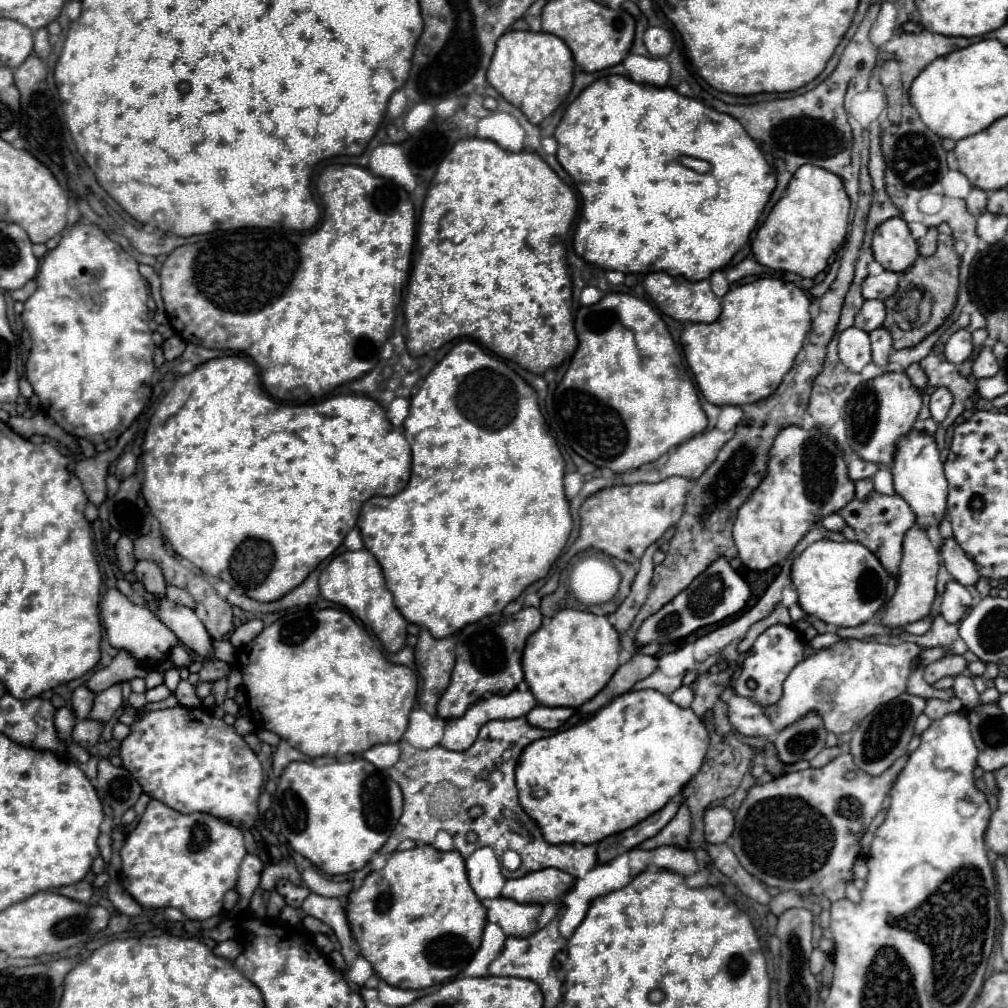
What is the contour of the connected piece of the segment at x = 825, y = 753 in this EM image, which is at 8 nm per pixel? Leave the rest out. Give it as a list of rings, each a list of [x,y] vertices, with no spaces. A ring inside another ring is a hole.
[[[826,747],[826,749],[822,749],[812,761],[810,761],[810,765],[812,767],[824,767],[824,765],[828,765],[832,759],[836,759],[840,755],[840,747]]]

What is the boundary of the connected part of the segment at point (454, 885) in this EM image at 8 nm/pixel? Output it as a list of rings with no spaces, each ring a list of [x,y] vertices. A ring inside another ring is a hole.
[[[432,845],[394,851],[384,869],[370,873],[360,889],[350,891],[346,917],[360,947],[360,955],[370,961],[382,981],[400,989],[428,989],[458,977],[482,945],[486,925],[486,909],[468,883],[462,855],[458,851],[444,853]]]

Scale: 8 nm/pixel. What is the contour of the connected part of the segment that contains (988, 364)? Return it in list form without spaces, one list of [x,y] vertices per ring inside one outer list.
[[[982,347],[980,355],[976,357],[976,361],[972,365],[972,373],[978,379],[982,379],[982,377],[994,377],[998,371],[1000,371],[1000,365],[998,365],[992,349],[990,347]]]

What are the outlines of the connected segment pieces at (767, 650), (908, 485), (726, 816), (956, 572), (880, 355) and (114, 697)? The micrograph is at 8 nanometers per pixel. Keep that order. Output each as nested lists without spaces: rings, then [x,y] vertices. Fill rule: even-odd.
[[[774,625],[774,627],[768,627],[754,643],[752,647],[752,655],[744,659],[744,665],[742,665],[742,673],[736,681],[736,693],[742,695],[742,697],[752,697],[756,699],[762,707],[766,705],[774,705],[780,697],[782,697],[782,681],[786,679],[786,673],[790,673],[790,669],[802,661],[802,653],[804,653],[804,643],[802,643],[802,637],[792,629],[792,627],[786,627],[786,625]],[[748,679],[754,679],[756,681],[756,689],[750,689],[748,687]]]
[[[912,431],[906,437],[902,437],[902,441],[898,443],[898,453],[892,463],[892,475],[894,475],[894,489],[914,511],[918,527],[922,529],[938,527],[940,521],[946,517],[948,483],[944,477],[944,469],[934,437],[918,431]]]
[[[712,807],[704,813],[704,835],[708,843],[724,843],[734,829],[734,815],[726,807]]]
[[[954,539],[942,541],[942,559],[946,563],[948,573],[964,587],[972,587],[980,581],[978,567],[974,565],[974,561],[966,557],[966,553],[960,549],[960,545]]]
[[[880,327],[870,333],[870,339],[872,339],[872,361],[878,367],[884,367],[888,363],[888,355],[892,353],[892,335],[884,327]]]
[[[114,683],[112,687],[108,687],[96,695],[90,719],[108,721],[120,709],[120,705],[122,705],[122,685]]]

